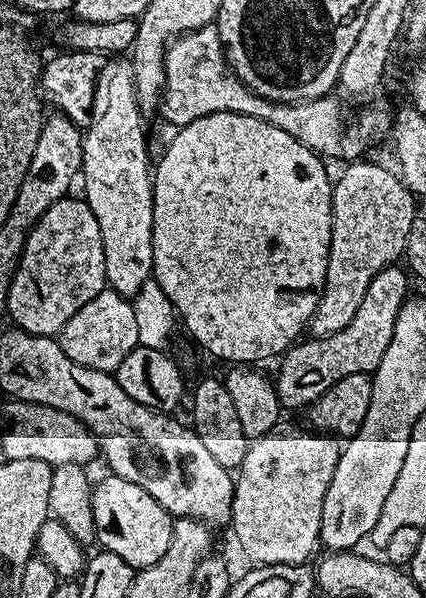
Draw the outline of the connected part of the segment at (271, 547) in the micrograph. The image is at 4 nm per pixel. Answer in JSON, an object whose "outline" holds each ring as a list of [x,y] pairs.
{"outline":[[[290,427],[287,431],[275,429],[253,440],[244,453],[244,461],[236,469],[234,500],[230,510],[230,523],[242,551],[255,564],[288,565],[304,563],[311,557],[314,546],[319,546],[320,521],[324,509],[324,493],[327,492],[340,452],[340,443],[329,433],[313,429],[301,431]]]}

